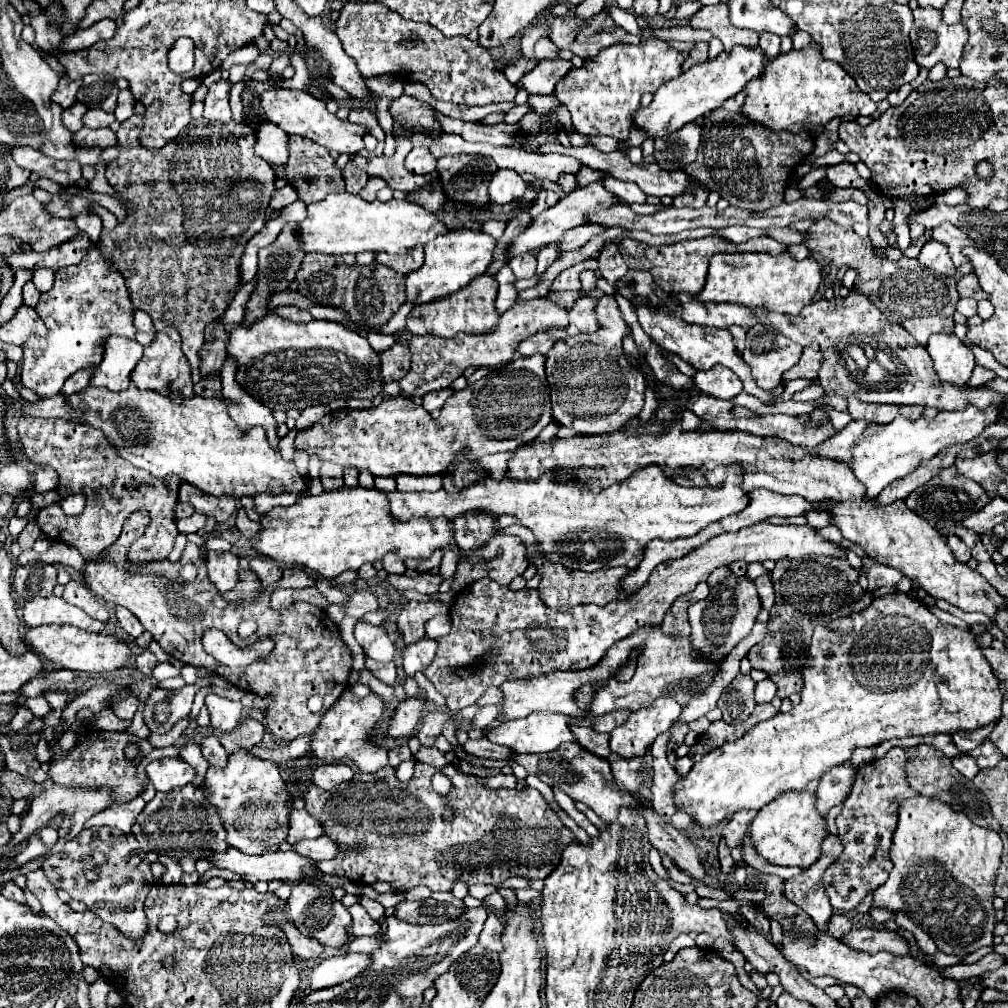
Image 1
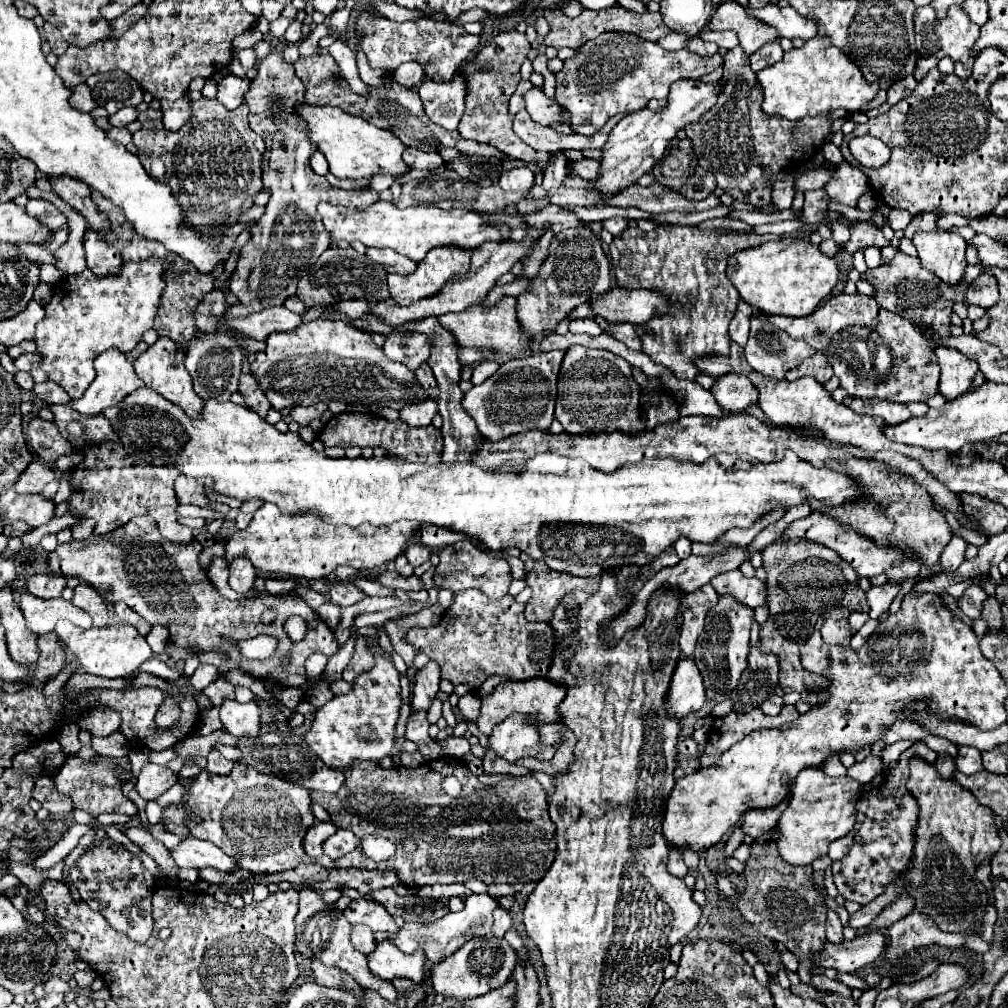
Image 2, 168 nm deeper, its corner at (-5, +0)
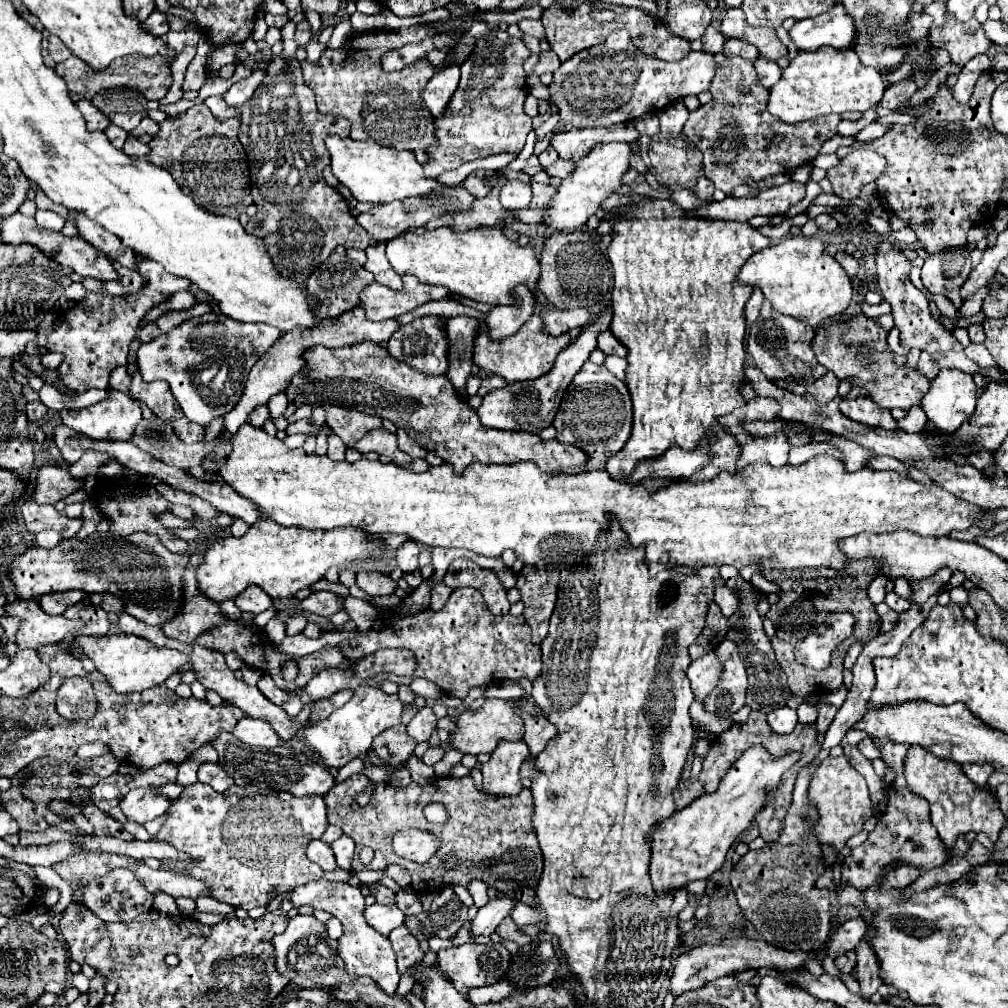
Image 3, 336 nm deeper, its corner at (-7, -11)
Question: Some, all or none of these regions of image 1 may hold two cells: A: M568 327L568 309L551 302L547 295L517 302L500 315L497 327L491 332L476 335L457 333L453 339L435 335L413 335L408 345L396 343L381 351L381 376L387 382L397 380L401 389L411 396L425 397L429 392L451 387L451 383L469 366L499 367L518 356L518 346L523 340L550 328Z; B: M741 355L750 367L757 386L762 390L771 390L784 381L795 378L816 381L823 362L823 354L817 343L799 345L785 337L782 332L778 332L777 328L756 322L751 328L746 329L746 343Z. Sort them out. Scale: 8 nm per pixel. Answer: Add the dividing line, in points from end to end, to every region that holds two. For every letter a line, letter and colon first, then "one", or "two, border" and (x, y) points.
A: two, border (408, 345), (411, 356), (408, 371), (398, 381)
B: two, border (803, 346), (800, 358), (782, 374), (781, 379), (783, 381)

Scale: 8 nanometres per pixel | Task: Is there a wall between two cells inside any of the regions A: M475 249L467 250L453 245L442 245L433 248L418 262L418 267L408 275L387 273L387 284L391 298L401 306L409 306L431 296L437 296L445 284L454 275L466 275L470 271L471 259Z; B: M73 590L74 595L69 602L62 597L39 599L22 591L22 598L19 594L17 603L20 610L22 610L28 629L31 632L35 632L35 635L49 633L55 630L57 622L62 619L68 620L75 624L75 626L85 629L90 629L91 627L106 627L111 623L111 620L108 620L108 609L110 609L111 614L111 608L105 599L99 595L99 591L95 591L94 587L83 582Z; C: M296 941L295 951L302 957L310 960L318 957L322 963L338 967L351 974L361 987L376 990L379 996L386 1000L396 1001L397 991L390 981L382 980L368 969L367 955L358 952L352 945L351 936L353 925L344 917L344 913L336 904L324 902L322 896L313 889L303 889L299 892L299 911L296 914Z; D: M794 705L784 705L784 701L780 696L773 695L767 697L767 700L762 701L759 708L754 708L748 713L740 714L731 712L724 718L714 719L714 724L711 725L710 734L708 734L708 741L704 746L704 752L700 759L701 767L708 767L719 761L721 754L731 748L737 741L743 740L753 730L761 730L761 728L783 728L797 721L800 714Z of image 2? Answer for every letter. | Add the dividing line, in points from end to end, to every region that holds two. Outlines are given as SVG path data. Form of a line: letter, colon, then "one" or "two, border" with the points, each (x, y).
A: one
B: two, border (71, 600), (77, 607), (83, 609), (89, 615), (93, 626)
C: one
D: two, border (784, 705), (776, 715), (768, 715), (759, 708)

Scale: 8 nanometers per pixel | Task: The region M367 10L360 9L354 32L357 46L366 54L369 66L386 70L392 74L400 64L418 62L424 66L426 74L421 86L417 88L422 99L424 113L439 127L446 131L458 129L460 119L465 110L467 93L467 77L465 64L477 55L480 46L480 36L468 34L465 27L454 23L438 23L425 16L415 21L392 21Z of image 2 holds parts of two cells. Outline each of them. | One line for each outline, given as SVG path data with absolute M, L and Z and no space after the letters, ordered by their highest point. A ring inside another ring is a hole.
M360 9L354 32L357 46L366 54L369 66L386 70L392 74L400 64L418 62L424 66L425 79L439 83L450 83L456 78L467 83L465 64L477 55L480 46L480 36L468 34L465 27L454 23L438 23L425 16L415 21L392 21L367 10Z
M456 78L450 83L433 82L424 79L416 89L422 99L424 113L446 131L458 129L465 110L466 84Z

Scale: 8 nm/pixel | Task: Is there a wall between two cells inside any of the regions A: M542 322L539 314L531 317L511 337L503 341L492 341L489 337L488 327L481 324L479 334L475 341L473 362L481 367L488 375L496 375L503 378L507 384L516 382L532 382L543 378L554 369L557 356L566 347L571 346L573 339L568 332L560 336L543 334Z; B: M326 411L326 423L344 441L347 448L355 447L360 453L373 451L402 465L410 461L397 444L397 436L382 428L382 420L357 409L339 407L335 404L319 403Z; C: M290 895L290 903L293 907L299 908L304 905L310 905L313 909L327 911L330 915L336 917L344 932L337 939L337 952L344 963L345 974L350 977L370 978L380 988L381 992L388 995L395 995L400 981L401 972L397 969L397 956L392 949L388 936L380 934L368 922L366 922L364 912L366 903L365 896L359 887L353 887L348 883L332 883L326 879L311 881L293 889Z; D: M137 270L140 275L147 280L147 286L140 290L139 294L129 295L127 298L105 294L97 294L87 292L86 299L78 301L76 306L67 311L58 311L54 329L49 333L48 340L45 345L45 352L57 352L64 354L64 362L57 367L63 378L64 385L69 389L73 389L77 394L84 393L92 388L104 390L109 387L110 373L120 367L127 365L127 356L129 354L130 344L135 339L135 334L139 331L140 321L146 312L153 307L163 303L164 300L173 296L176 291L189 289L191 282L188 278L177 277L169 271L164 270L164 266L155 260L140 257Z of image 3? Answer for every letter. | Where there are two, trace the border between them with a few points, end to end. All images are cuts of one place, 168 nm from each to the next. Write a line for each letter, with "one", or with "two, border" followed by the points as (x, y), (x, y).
A: one
B: two, border (381, 428), (367, 433), (355, 446)
C: one
D: one

